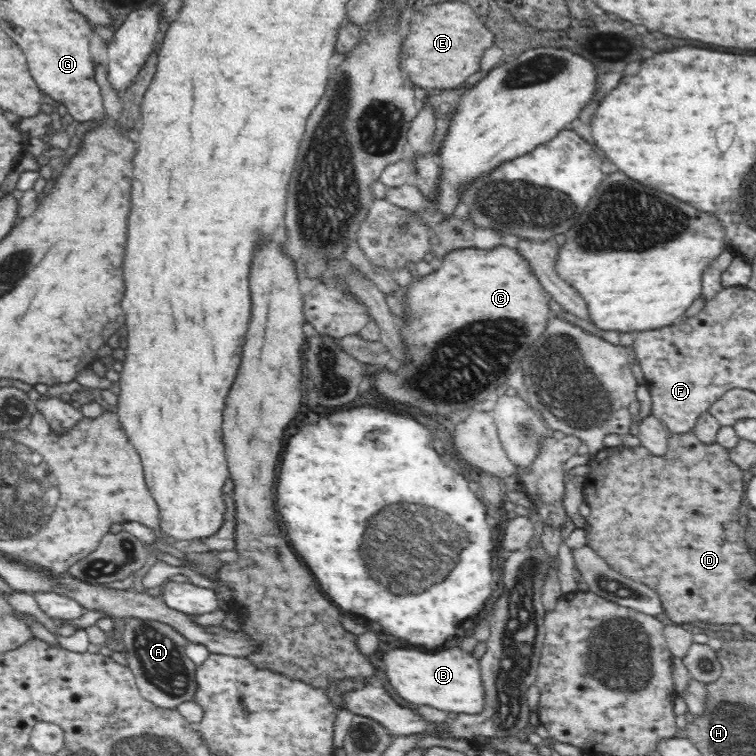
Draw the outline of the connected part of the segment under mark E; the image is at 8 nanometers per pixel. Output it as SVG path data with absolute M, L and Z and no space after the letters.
M467 3L426 6L410 18L410 34L402 46L402 70L414 84L430 92L459 88L480 70L484 50L493 45L495 34L480 22L480 16Z

